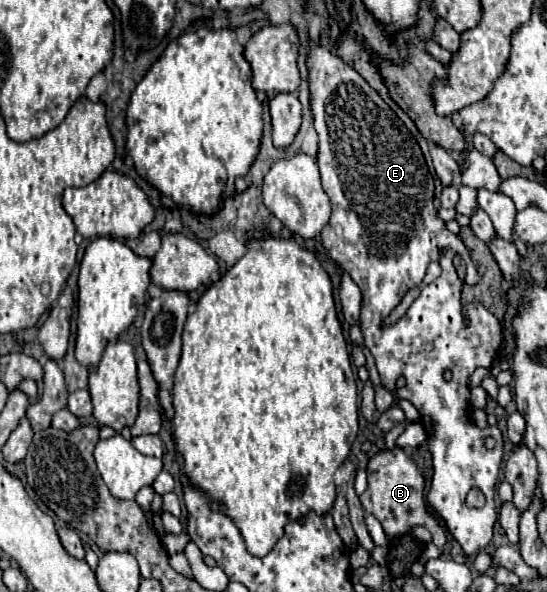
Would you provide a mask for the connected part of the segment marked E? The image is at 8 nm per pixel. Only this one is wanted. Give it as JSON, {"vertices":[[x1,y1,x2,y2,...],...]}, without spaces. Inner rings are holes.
{"vertices":[[317,45,317,47,309,53,307,67,309,67,309,89,311,89,311,95,313,95,313,105,311,105,311,109,313,109,313,115,315,115,315,131,319,133,317,163,319,163,319,171,321,171,323,189,325,189,325,193,329,195,329,199,331,199,331,203,333,203,333,215,331,215,329,223,327,223,327,225,323,227,323,231,321,231,323,247,327,249,329,257,331,257,335,263,339,263,341,269,347,271,347,273,351,275,351,279,353,279,353,281,361,287,361,291,363,291,361,331,363,331,363,337,365,337,365,347,367,347,367,349,373,353,373,357,375,357,377,371,379,371,379,375,381,375,381,383,383,383,387,389,393,389,393,387,395,387,395,381,405,373,405,381,407,381,407,383,405,383,405,387,397,389,397,395,403,397,403,399,409,399,409,401,415,405,415,409,419,411,419,415,421,415,419,421,421,421,421,425,425,427,425,433,427,433,427,439,429,439,429,453,431,453,431,459,433,459,433,479,431,479,429,493,427,493,427,503,431,505,433,511,437,511,437,513,441,515,441,519,445,521,449,533,459,541,459,545,463,547,465,555,473,555,473,553,485,549,485,547,489,545,491,537,493,537,493,525,495,525,495,521,497,521,497,509,495,509,495,499,493,499,493,497,495,497,495,485,497,485,497,477,499,477,499,467,501,467,501,461,503,461,503,437,501,437,499,431,495,431,495,433,497,433,497,435,493,435,493,437,497,437,495,447,493,447,493,449,487,449,487,447,485,447,485,437,489,437,491,433,489,433,489,431,481,431,481,429,471,421,471,417,469,417,469,409,471,409,469,395,471,395,471,391,469,391,467,381,469,381,471,373,473,373,477,367,481,367,481,365,483,365,483,367,491,367,493,359,497,357,497,349,499,349,499,345,501,345,501,325,499,325,497,317,495,317,489,309,485,309,485,307,479,307,479,319,473,319,473,317,469,319,469,317,465,315,465,307,463,307,463,301,461,301,463,279,459,279,459,275,457,275,457,271,455,271,455,265,453,265,453,249,451,249,453,243,461,243,461,239,459,239,457,235,449,233,449,229,445,227,445,221,437,215,437,209,435,209,435,205,433,205,433,197,435,197,433,175,429,173,429,167,427,167,427,163,425,163,425,157,423,157,423,153,421,153,421,149,419,149,415,137,411,135,411,131,405,127,405,123,403,123,403,121,393,113,393,109,379,97,379,93,377,93,375,89,371,89,371,87,367,85,367,81,365,81,363,77,359,77,359,73,355,73,355,69,351,69,345,61,339,61,339,57,331,57,331,53,327,53,327,49,323,49,321,45],[431,261,437,261,437,263,441,265,441,271,443,271,443,273,441,273,433,283,423,285,423,277,425,277,425,271,427,271,427,267,429,267],[413,287,421,287,421,291,419,291,419,297,417,297,417,299,411,303,411,307,407,309,407,313,405,313,391,329,381,329,379,323,401,303,401,299,405,297,405,293,407,293,409,289,413,289],[447,369,451,371,451,379,449,379,449,381,443,377,443,373,445,373],[473,487,481,489,483,495,485,495,485,507,481,507,481,509,469,509,469,507,465,505,465,497,467,497,467,493,469,493]]}

